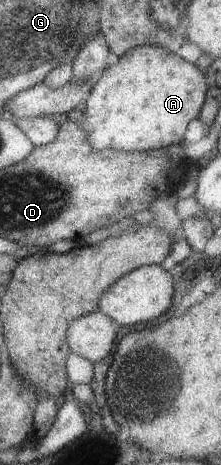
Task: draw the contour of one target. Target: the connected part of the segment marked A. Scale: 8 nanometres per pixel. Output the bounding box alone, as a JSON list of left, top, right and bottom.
[83,44,205,153]

